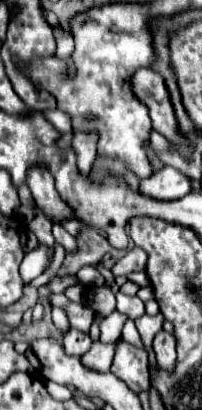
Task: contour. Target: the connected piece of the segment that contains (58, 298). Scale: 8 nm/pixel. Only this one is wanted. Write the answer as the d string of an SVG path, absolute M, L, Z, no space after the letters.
M62 293L58 295L50 295L48 297L52 305L58 305L64 309L68 321L70 321L70 327L72 329L78 329L78 331L88 331L92 321L94 321L94 309L86 303L74 303L70 301L68 297L64 297Z

